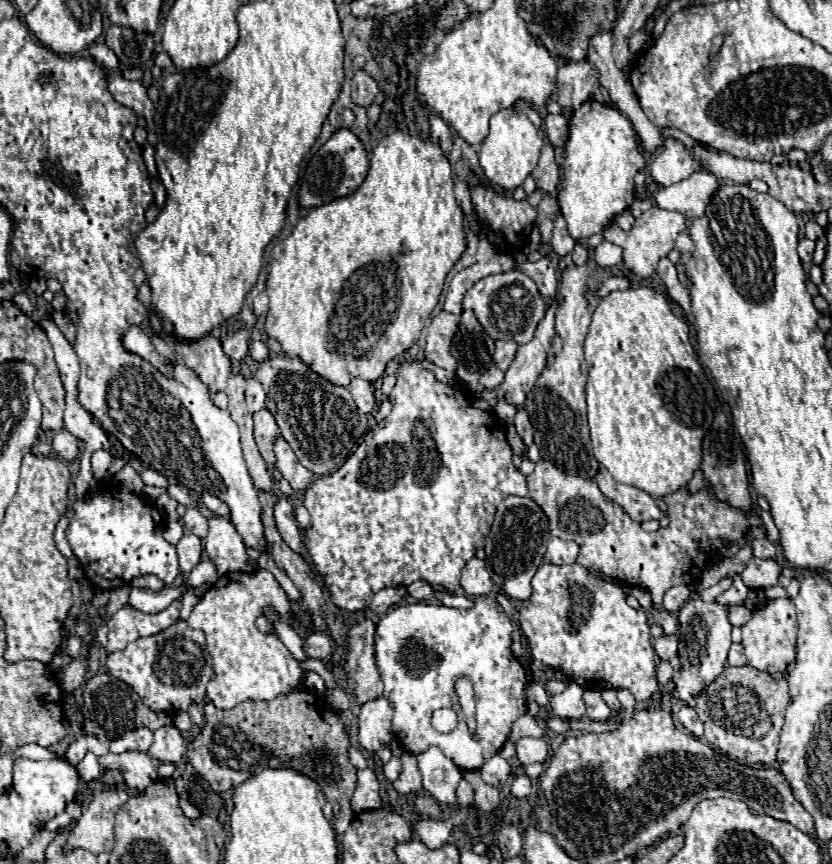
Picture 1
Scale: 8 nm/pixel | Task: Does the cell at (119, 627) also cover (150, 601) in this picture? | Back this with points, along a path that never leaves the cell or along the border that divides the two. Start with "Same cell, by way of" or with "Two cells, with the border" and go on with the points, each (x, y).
Two cells, with the border (129, 604), (138, 609), (138, 611), (142, 611), (142, 613), (154, 614), (163, 611), (173, 602), (181, 600)

